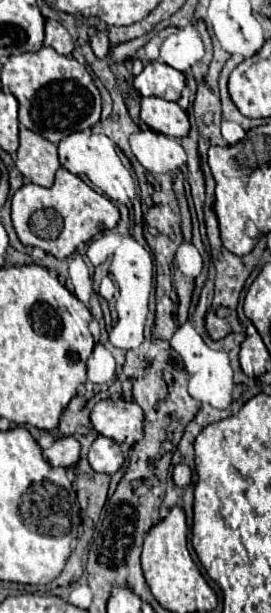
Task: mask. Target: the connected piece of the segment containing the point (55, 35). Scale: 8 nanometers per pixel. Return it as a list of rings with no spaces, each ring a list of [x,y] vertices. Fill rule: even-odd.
[[[46,20],[46,38],[44,38],[44,46],[54,48],[58,54],[72,54],[74,44],[72,38],[68,34],[68,30],[56,22],[56,20]]]

